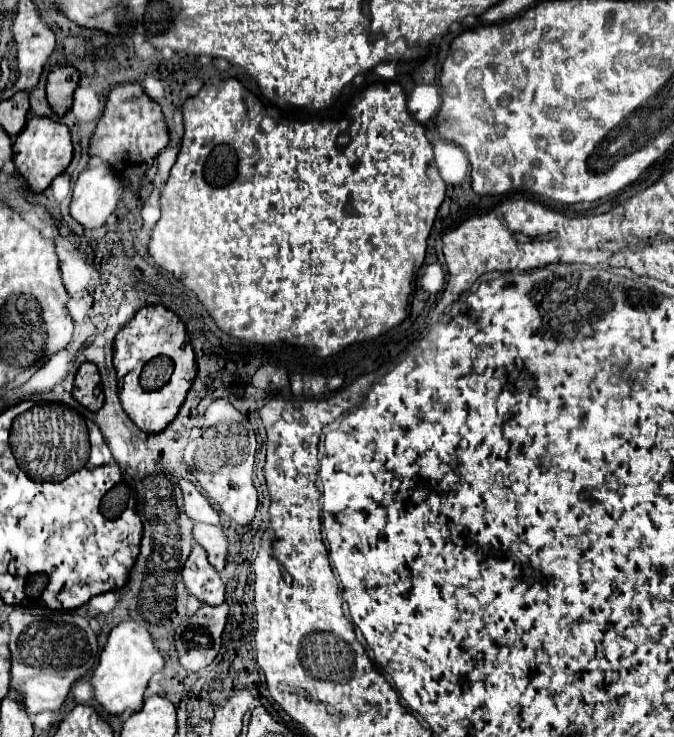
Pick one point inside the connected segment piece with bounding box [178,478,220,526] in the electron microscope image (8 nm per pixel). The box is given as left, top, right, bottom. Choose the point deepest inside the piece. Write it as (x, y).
(197, 507)

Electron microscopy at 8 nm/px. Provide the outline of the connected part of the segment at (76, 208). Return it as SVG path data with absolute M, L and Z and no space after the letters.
M108 164L80 172L70 202L70 216L84 228L100 228L114 212L124 184Z

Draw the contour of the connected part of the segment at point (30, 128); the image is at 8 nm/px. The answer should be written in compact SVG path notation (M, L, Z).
M34 116L32 120L28 120L24 130L16 136L12 152L14 152L12 160L14 160L16 172L26 180L30 192L38 194L38 192L46 190L52 184L52 180L68 168L68 164L72 160L70 130L68 130L68 126L52 122L50 118Z

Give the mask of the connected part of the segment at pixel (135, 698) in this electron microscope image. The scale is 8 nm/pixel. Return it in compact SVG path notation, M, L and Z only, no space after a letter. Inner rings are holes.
M122 622L112 628L108 642L100 654L98 666L92 672L90 684L94 688L94 698L110 716L122 716L126 710L140 712L146 684L162 668L164 658L154 646L150 632L146 628L140 628L136 622Z

